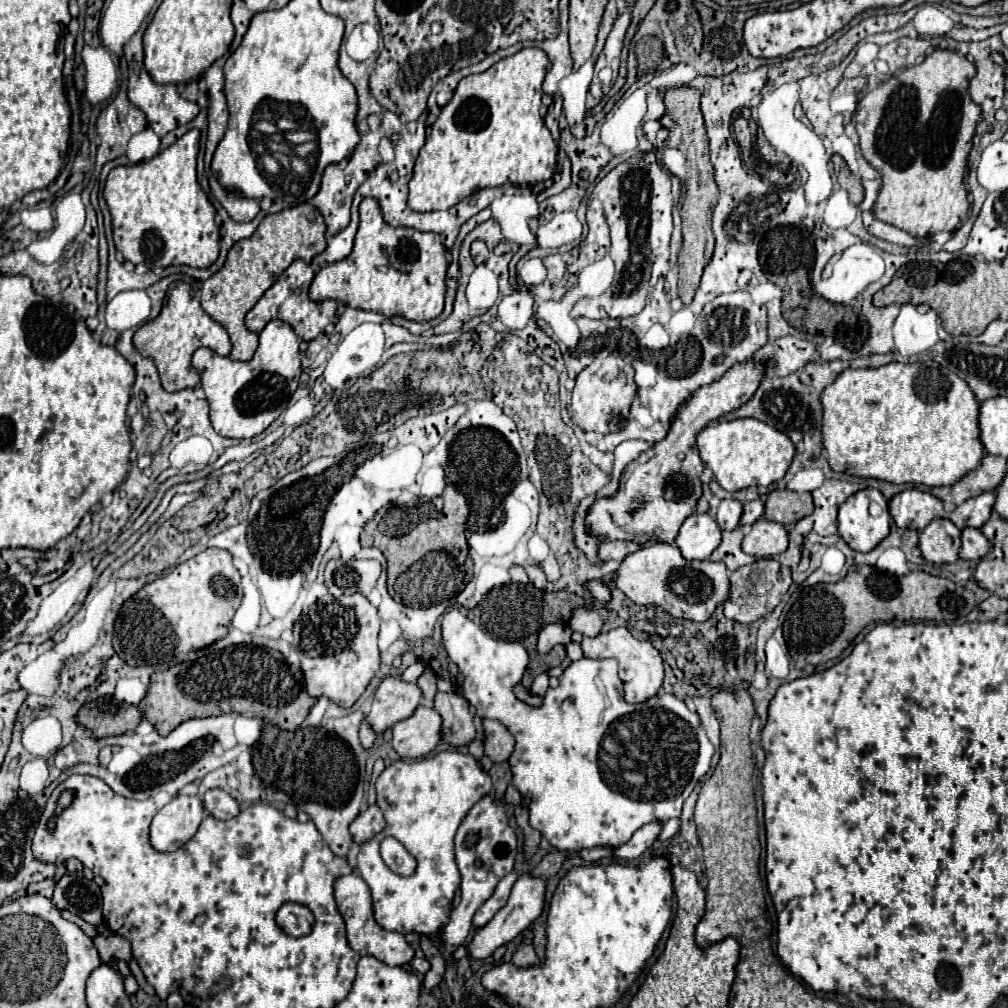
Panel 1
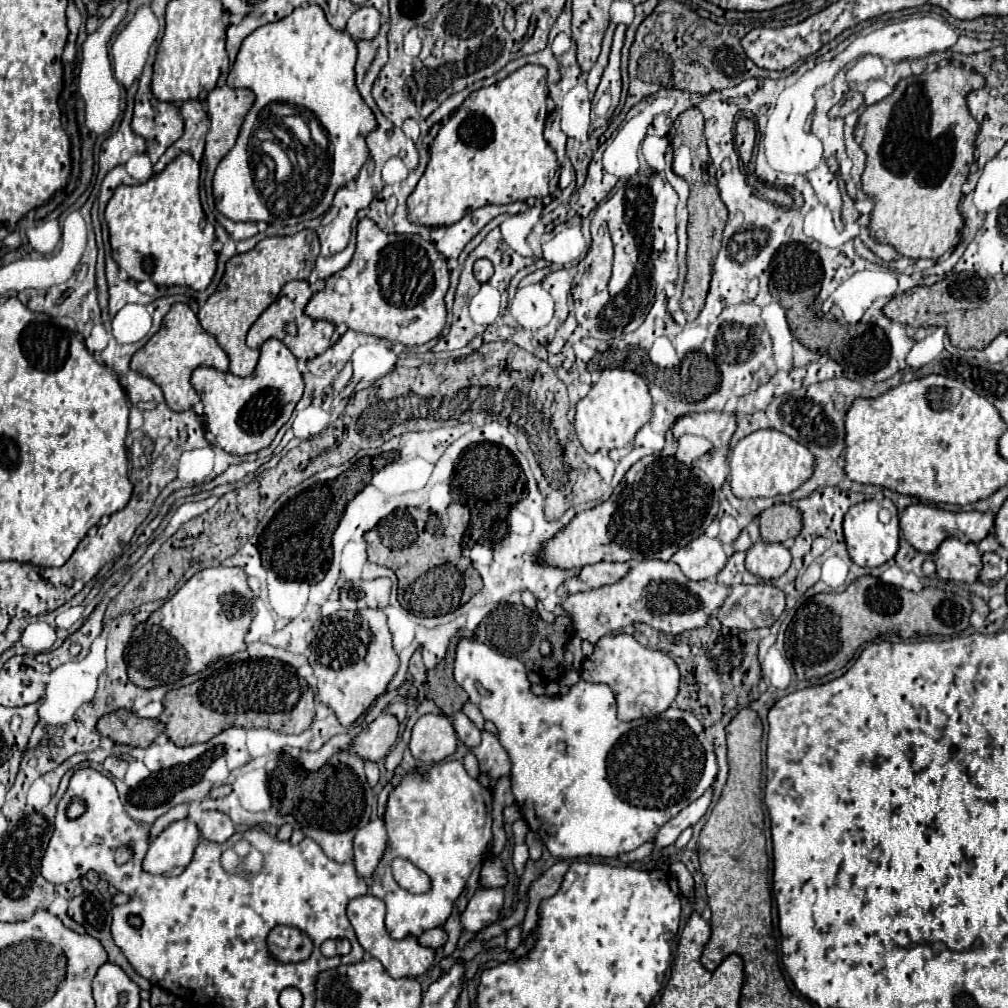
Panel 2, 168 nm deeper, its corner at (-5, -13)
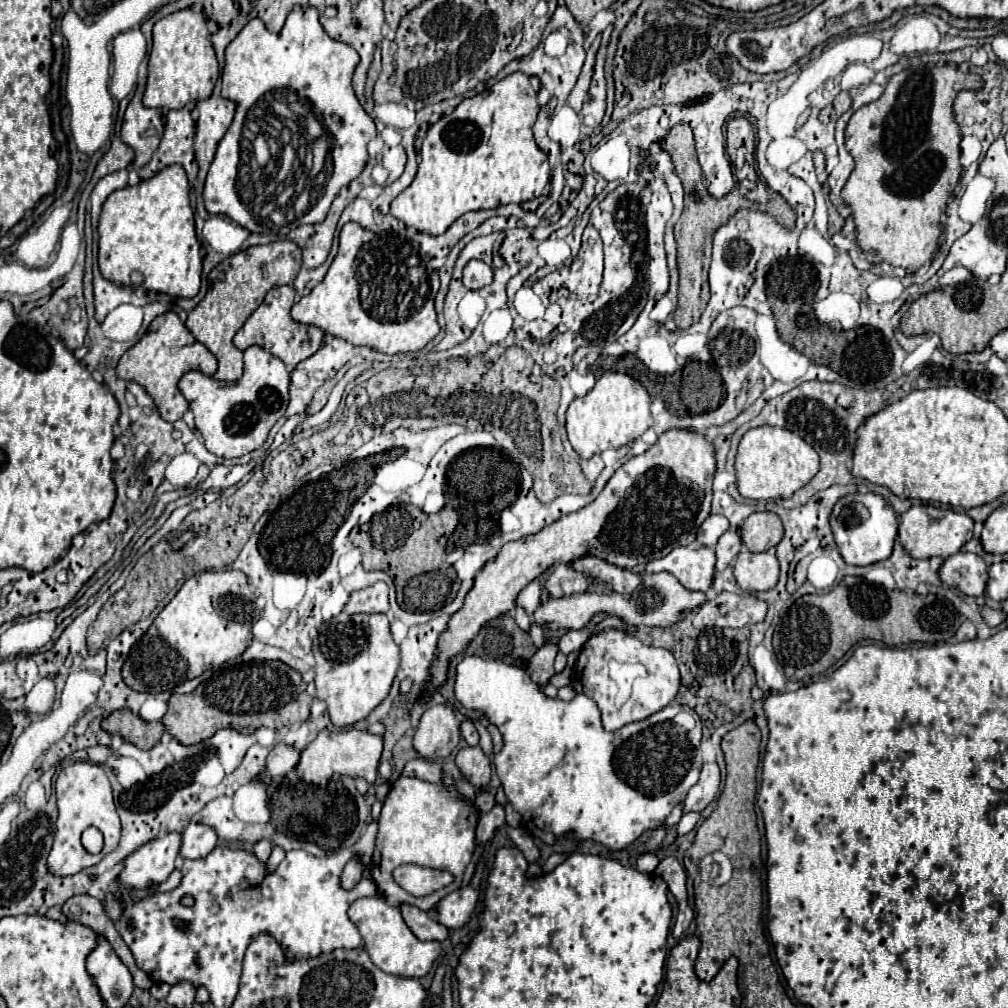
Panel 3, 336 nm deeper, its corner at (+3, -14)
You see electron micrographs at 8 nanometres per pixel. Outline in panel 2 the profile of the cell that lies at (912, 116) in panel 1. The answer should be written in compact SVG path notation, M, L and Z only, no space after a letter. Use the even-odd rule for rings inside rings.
M947 65L947 67L939 67L931 73L921 73L921 75L911 75L911 77L905 77L901 79L897 85L895 85L895 91L885 97L883 101L875 103L875 105L869 105L861 115L859 115L859 121L857 121L857 127L855 127L855 139L859 141L859 145L863 147L863 151L867 153L867 165L865 165L865 171L861 175L861 189L867 197L873 199L873 211L871 211L871 223L869 223L869 233L871 233L871 239L879 241L879 243L887 243L891 247L897 249L897 253L901 253L903 257L909 257L909 259L939 259L941 255L945 255L949 249L953 249L957 243L959 243L959 235L961 235L961 229L963 229L963 217L959 213L959 201L963 197L963 183L967 181L967 175L969 175L969 169L973 165L973 151L975 151L975 135L979 133L979 125L977 121L971 117L969 109L967 109L967 93L973 91L973 89L981 89L985 85L985 79L983 75L979 73L973 73L973 71L967 71L963 67L955 67L955 65Z

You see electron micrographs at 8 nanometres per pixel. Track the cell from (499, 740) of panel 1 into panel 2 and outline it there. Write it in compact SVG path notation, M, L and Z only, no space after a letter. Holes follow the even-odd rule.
M483 731L483 741L479 747L473 749L473 755L477 757L481 773L489 775L493 781L497 781L503 775L509 775L509 771L511 771L509 755L501 747L499 739L495 735L491 735L489 731Z

